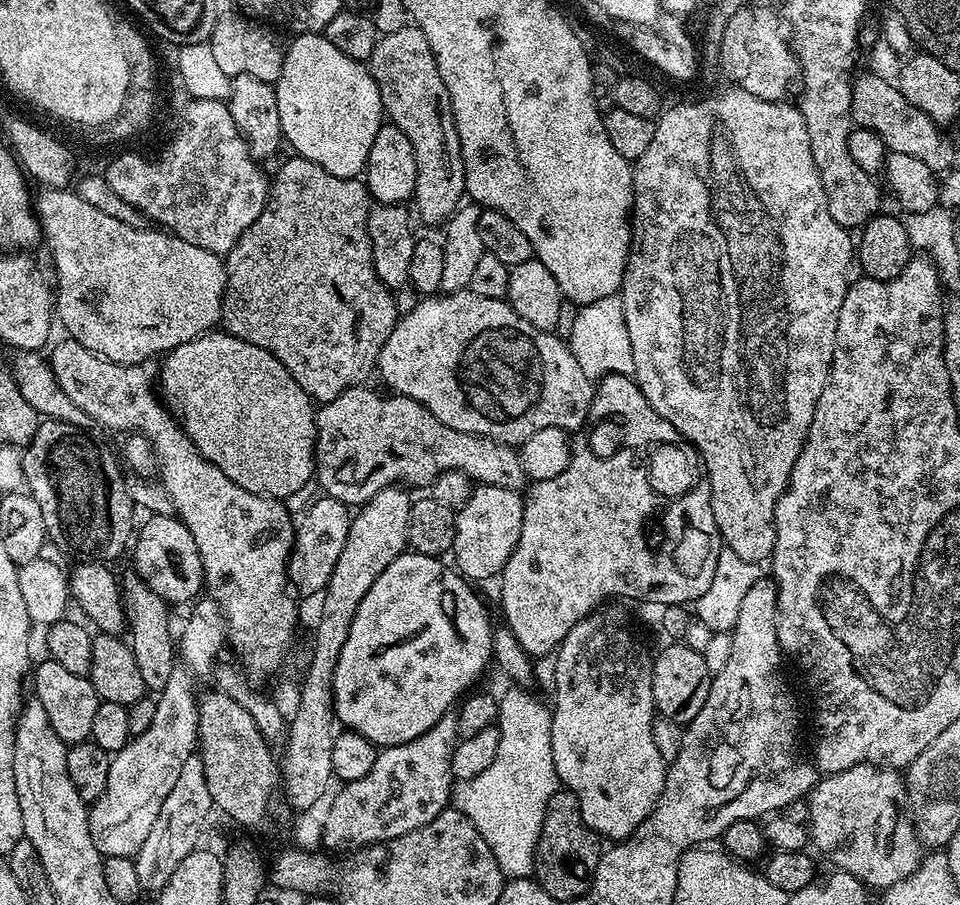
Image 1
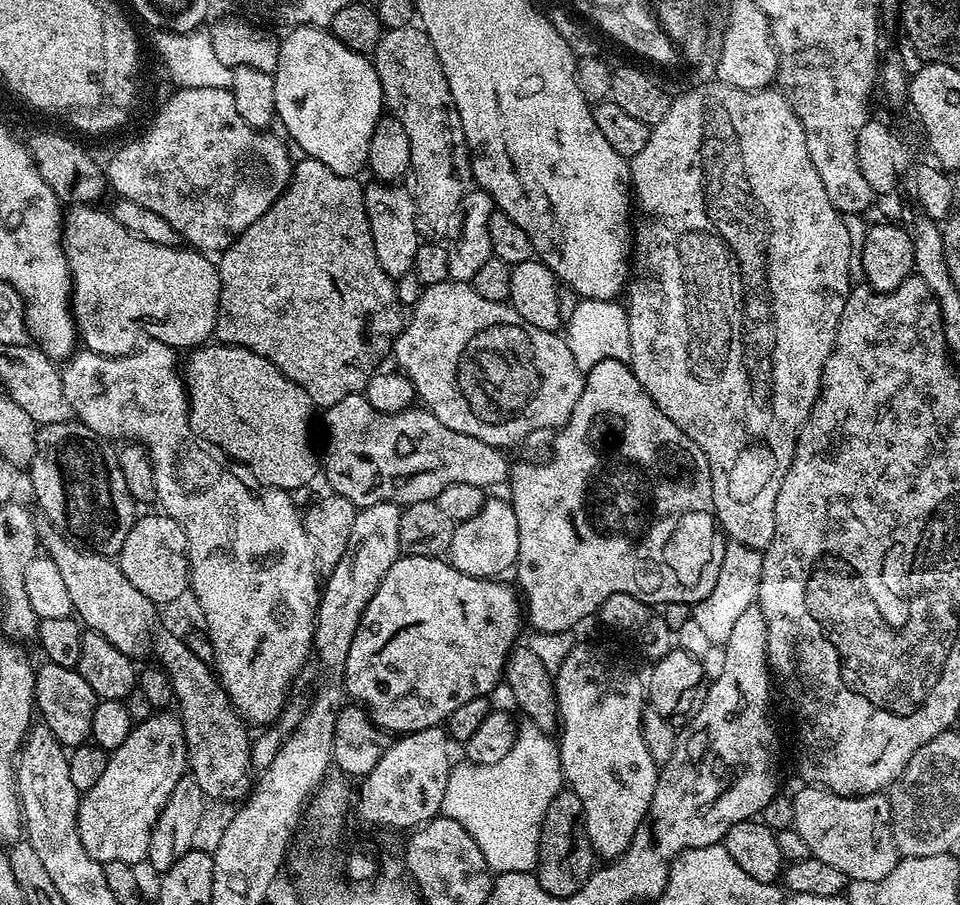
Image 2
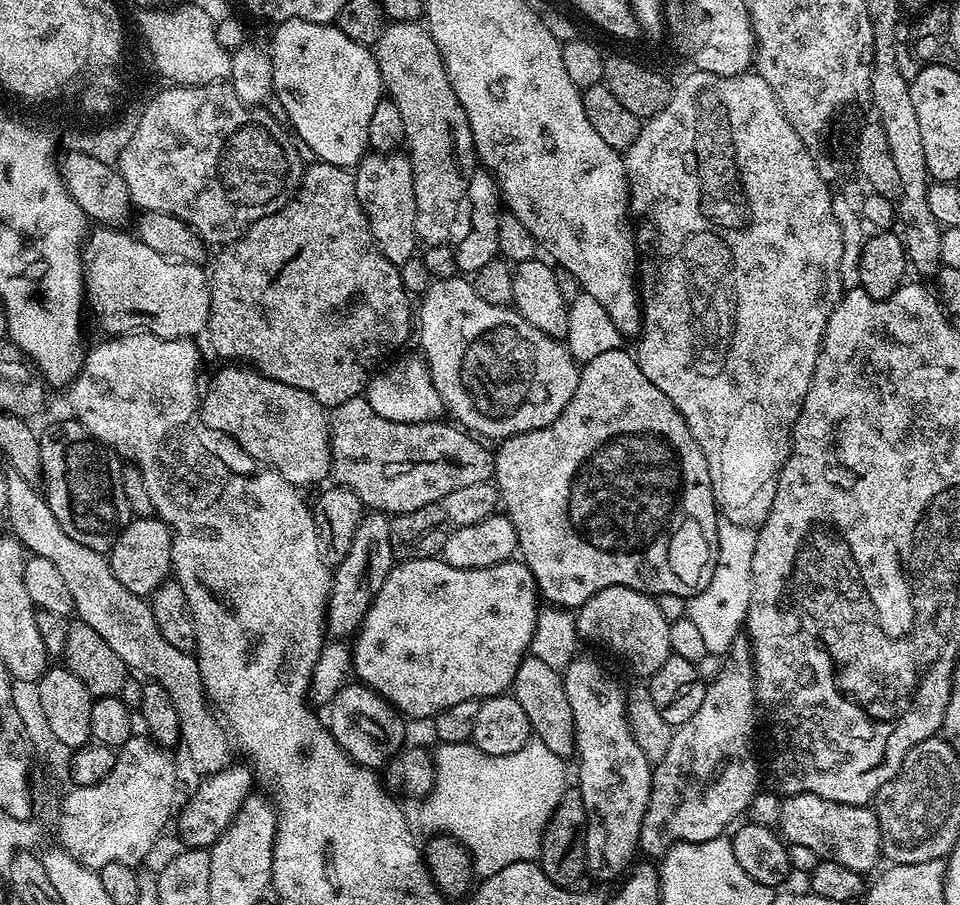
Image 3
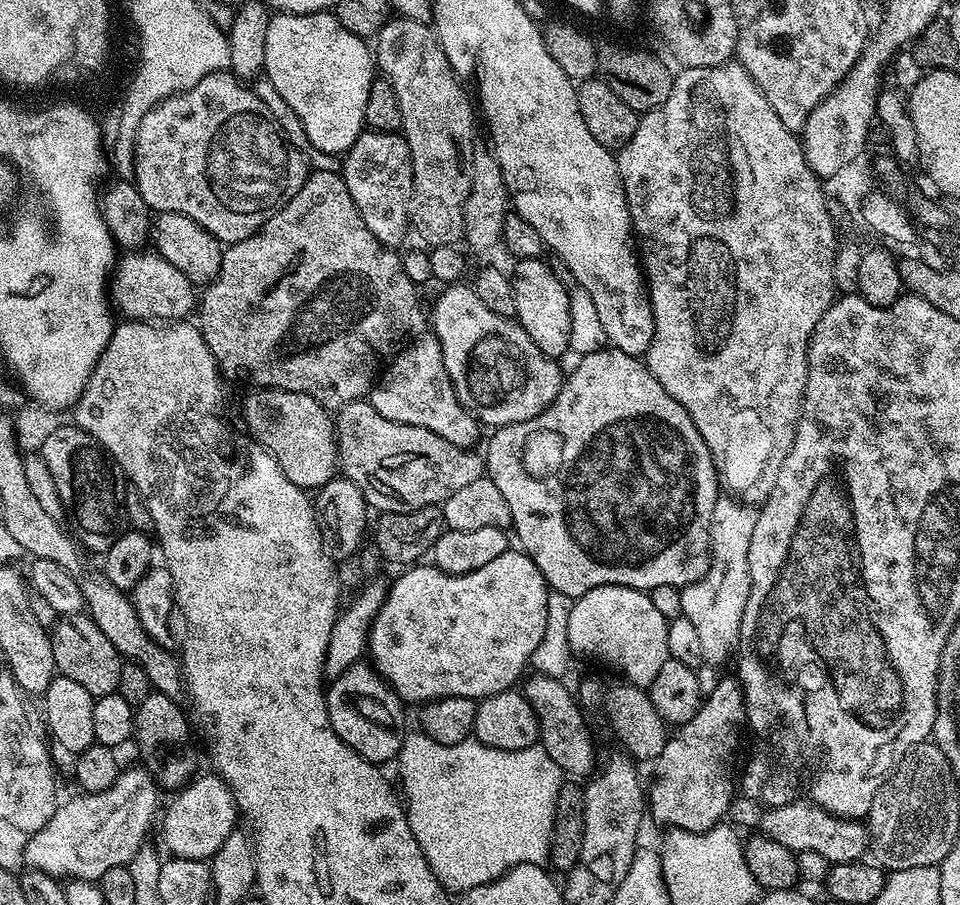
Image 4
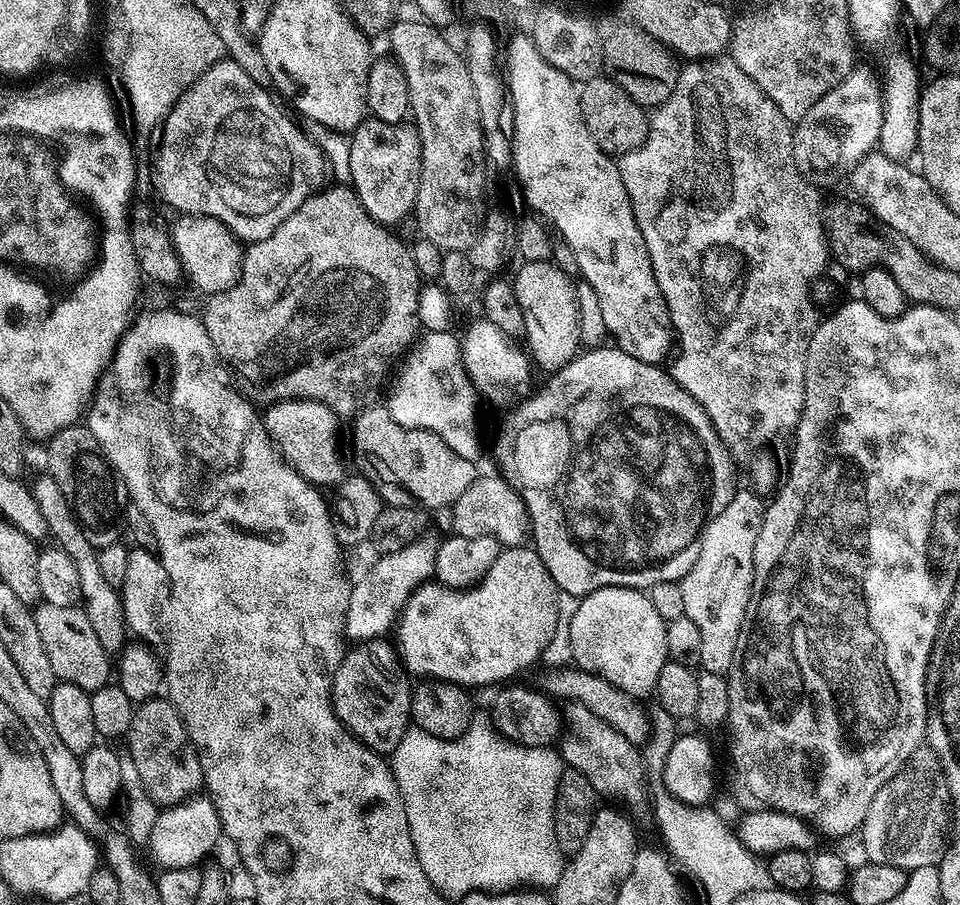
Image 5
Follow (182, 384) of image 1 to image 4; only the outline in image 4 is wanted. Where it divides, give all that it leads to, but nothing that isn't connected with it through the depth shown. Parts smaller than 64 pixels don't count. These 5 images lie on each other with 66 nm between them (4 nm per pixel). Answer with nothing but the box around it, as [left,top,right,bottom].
[244,388,338,490]

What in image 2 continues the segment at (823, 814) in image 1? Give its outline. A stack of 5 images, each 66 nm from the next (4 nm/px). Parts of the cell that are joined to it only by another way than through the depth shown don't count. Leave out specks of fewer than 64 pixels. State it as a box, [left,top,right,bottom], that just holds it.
[792,786,898,886]

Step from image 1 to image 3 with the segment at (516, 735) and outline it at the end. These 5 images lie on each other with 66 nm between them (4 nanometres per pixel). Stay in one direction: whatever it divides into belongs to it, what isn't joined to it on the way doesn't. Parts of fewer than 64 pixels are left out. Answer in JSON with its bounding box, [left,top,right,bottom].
[420,739,569,877]

